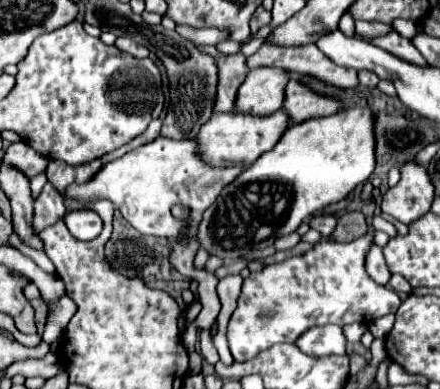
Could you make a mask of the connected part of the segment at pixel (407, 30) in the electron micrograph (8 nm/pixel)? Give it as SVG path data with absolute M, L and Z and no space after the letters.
M396 20L394 24L392 24L394 28L396 28L396 32L400 34L400 36L406 36L408 40L412 40L416 34L420 34L422 32L422 26L418 24L418 22L408 22L408 20Z

